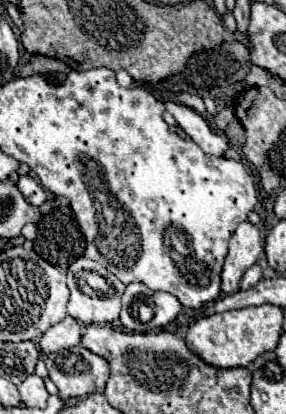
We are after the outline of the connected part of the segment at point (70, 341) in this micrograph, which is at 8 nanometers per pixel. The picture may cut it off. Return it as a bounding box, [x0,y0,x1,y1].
[40,316,82,354]

